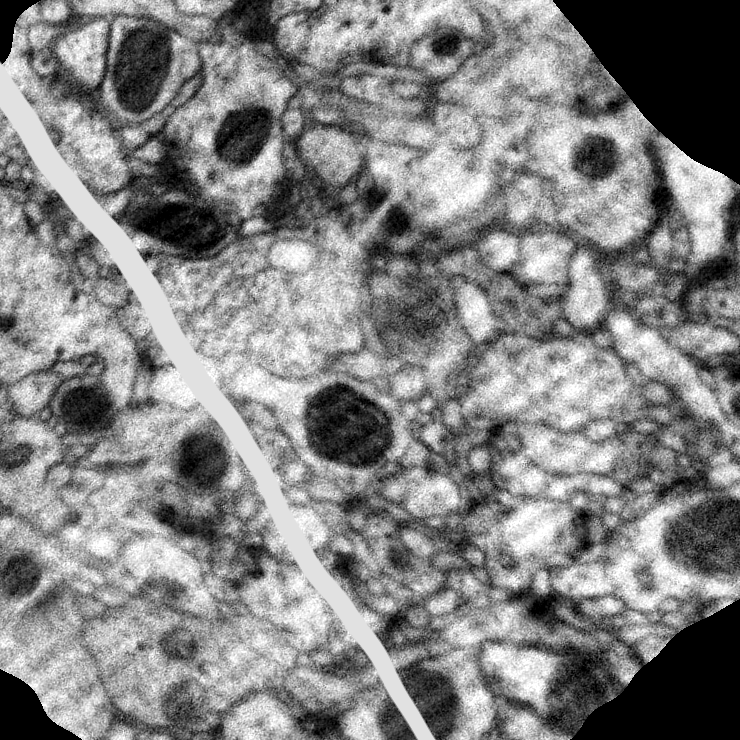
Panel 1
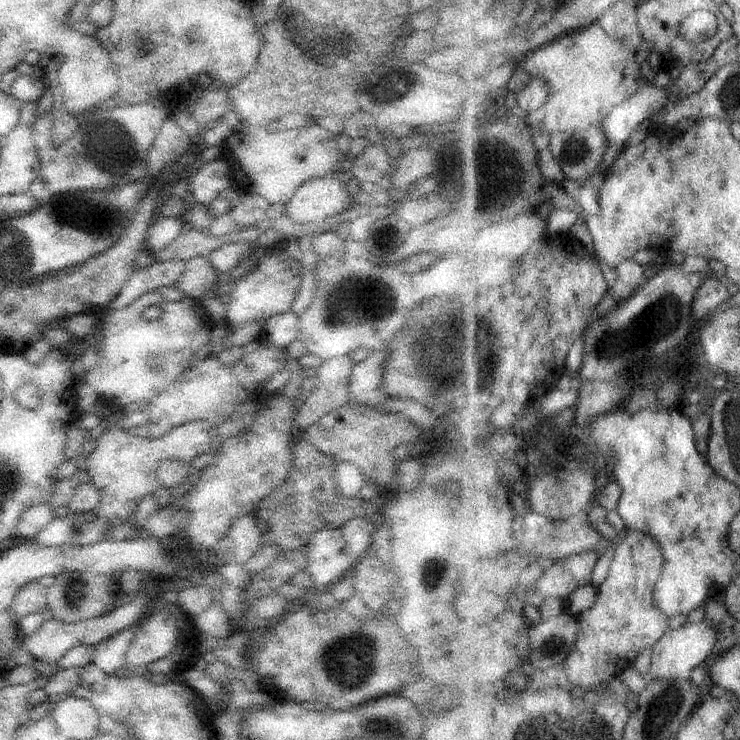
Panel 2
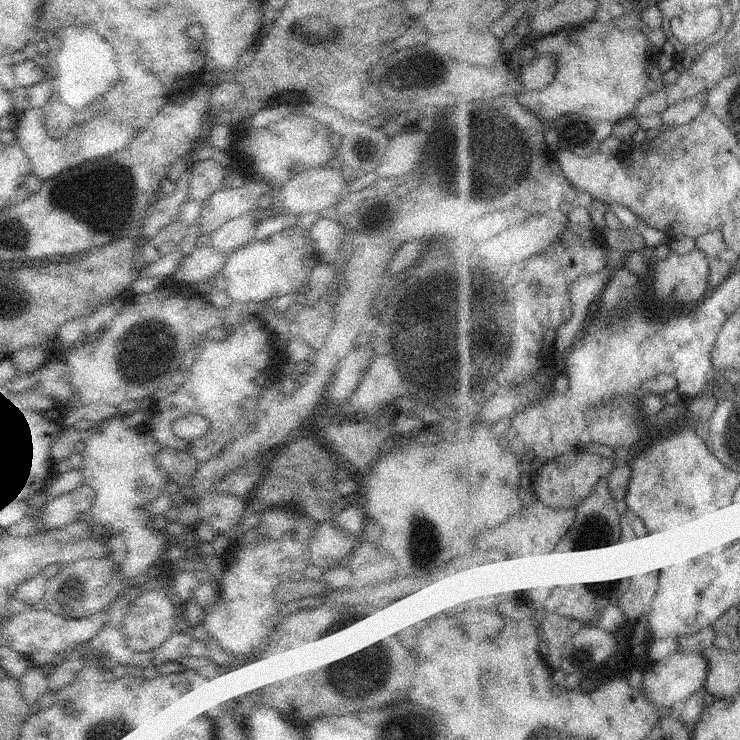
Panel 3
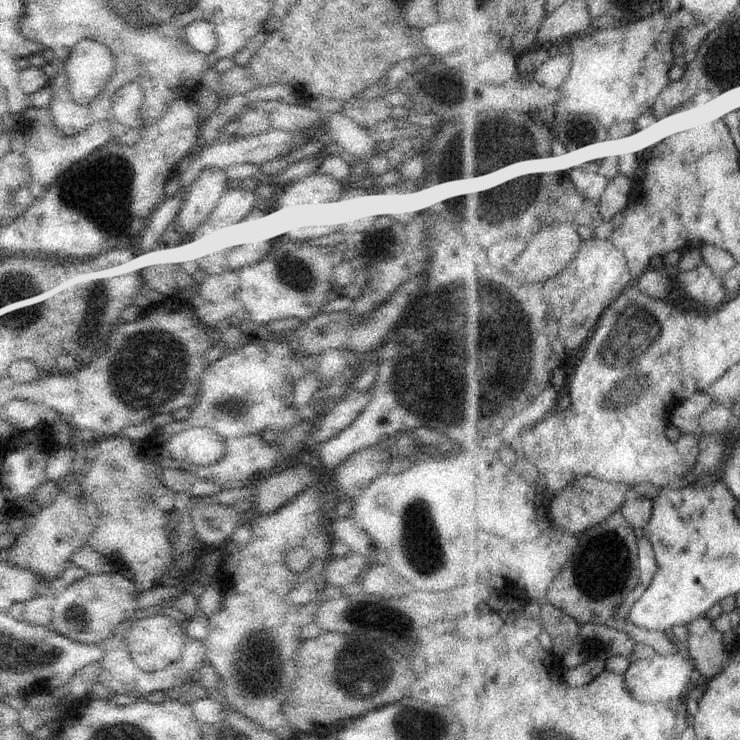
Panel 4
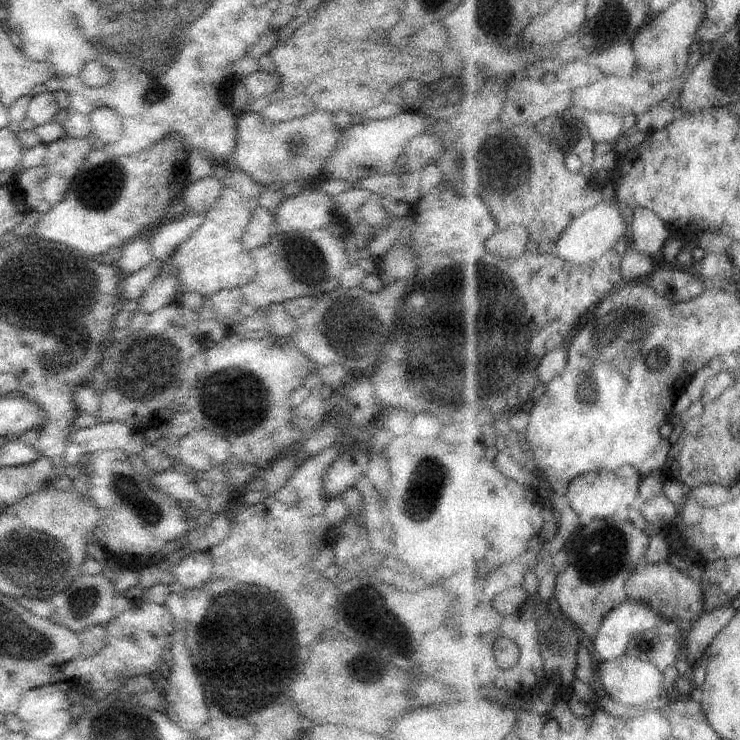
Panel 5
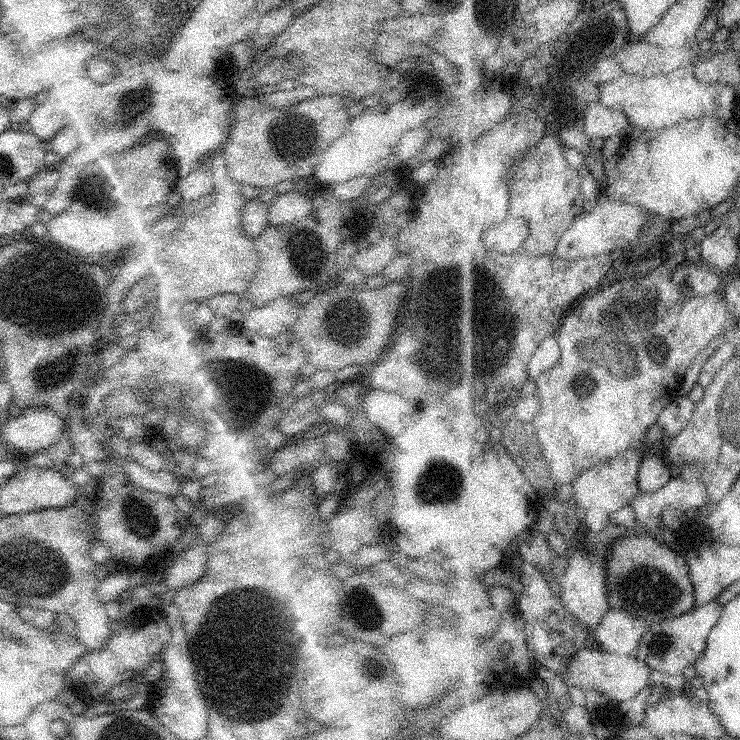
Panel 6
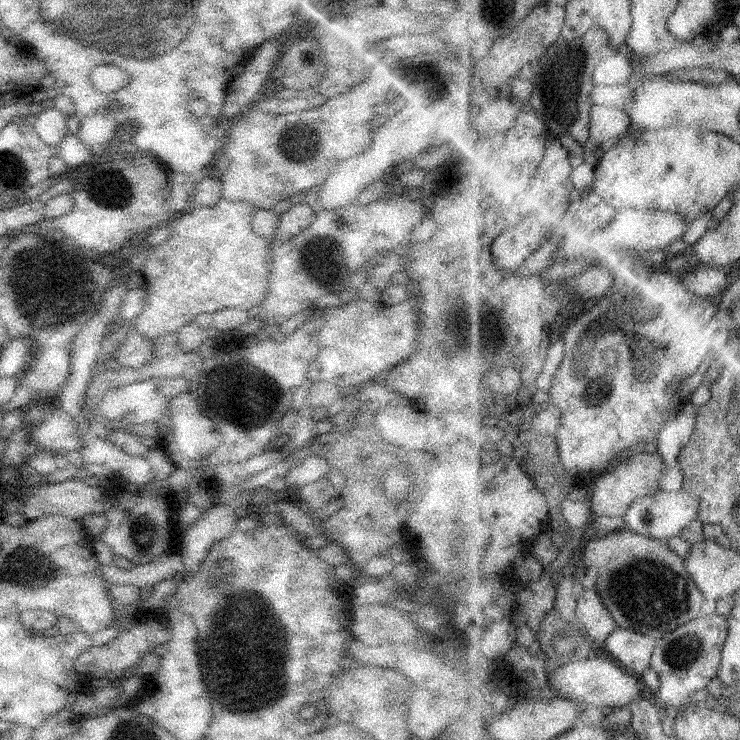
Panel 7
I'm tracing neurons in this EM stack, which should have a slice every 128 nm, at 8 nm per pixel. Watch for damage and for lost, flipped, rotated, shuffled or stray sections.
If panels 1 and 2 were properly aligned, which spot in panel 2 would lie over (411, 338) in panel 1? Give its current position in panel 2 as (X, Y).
(363, 411)

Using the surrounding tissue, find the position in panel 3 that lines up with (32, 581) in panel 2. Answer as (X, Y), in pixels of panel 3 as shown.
(29, 574)

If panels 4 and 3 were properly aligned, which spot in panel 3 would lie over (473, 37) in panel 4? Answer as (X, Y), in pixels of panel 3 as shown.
(467, 21)

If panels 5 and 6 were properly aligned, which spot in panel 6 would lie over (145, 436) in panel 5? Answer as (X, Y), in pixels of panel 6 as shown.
(148, 442)

